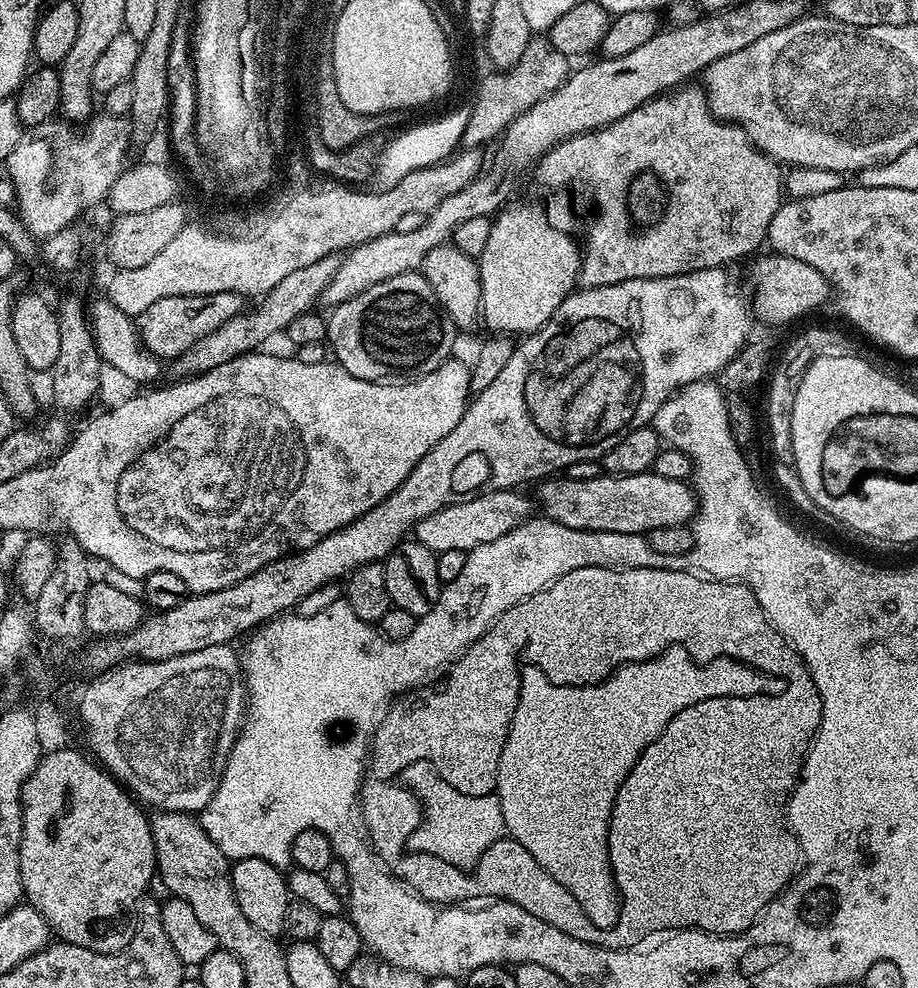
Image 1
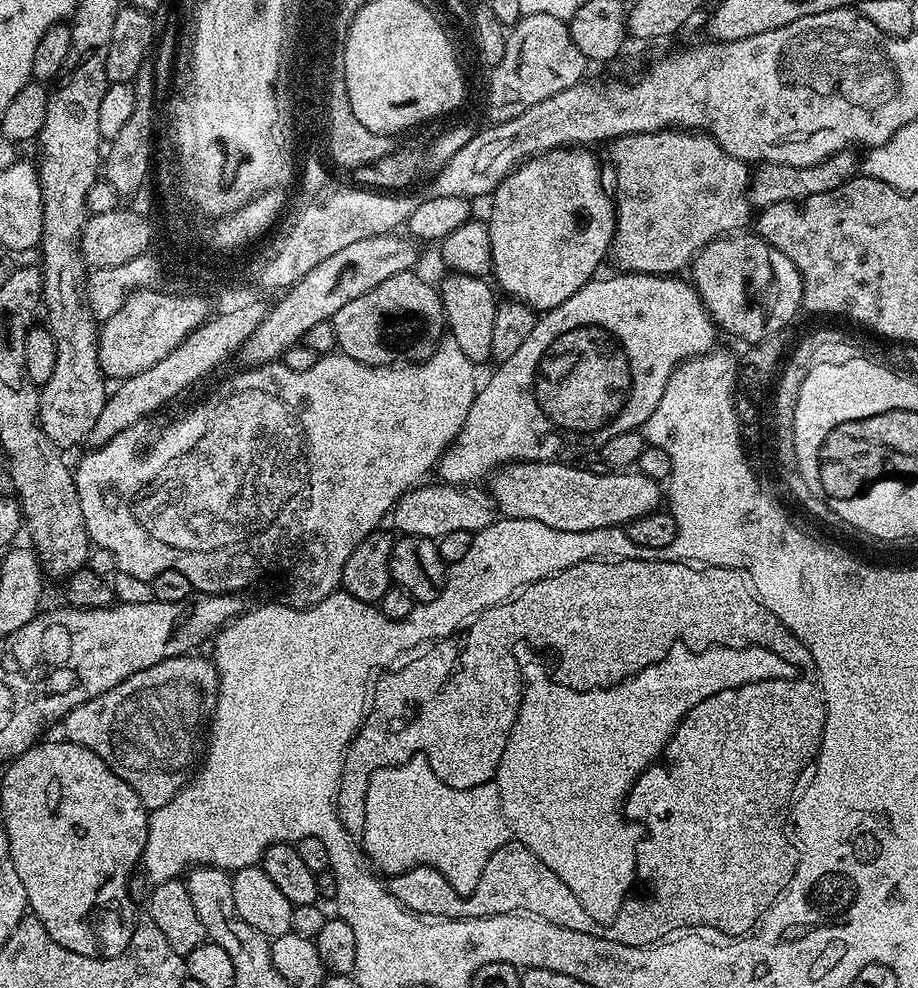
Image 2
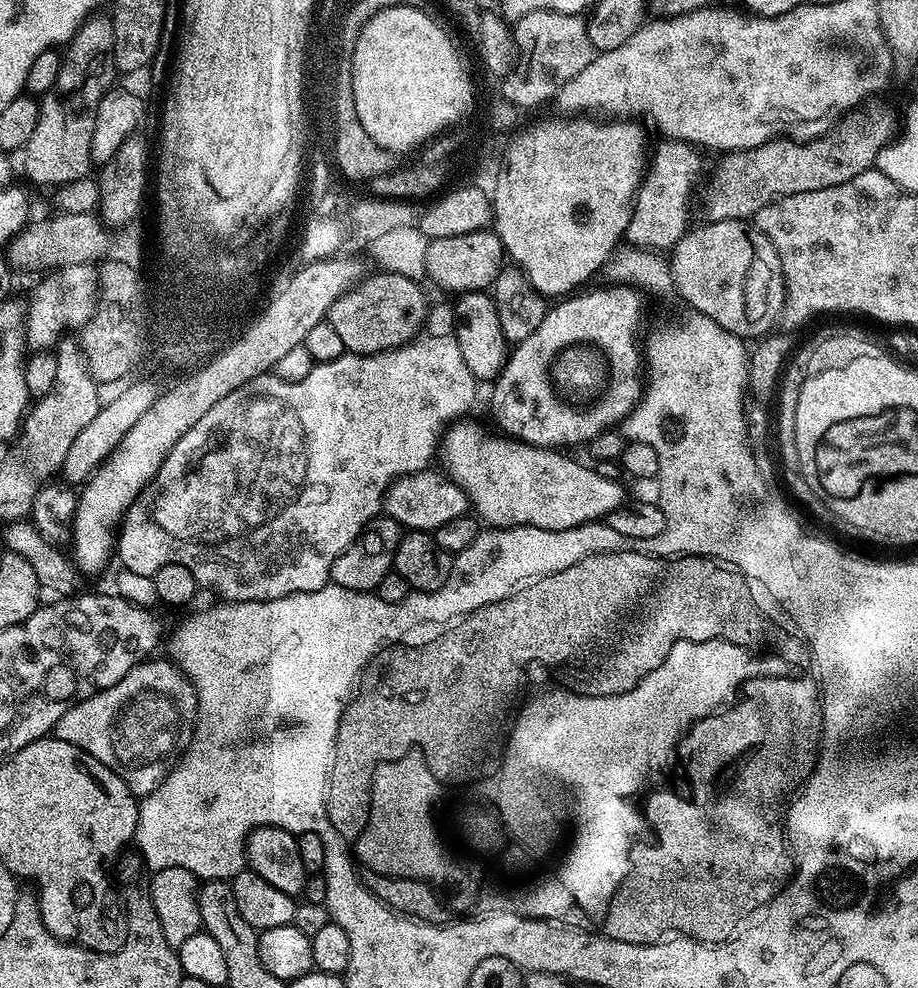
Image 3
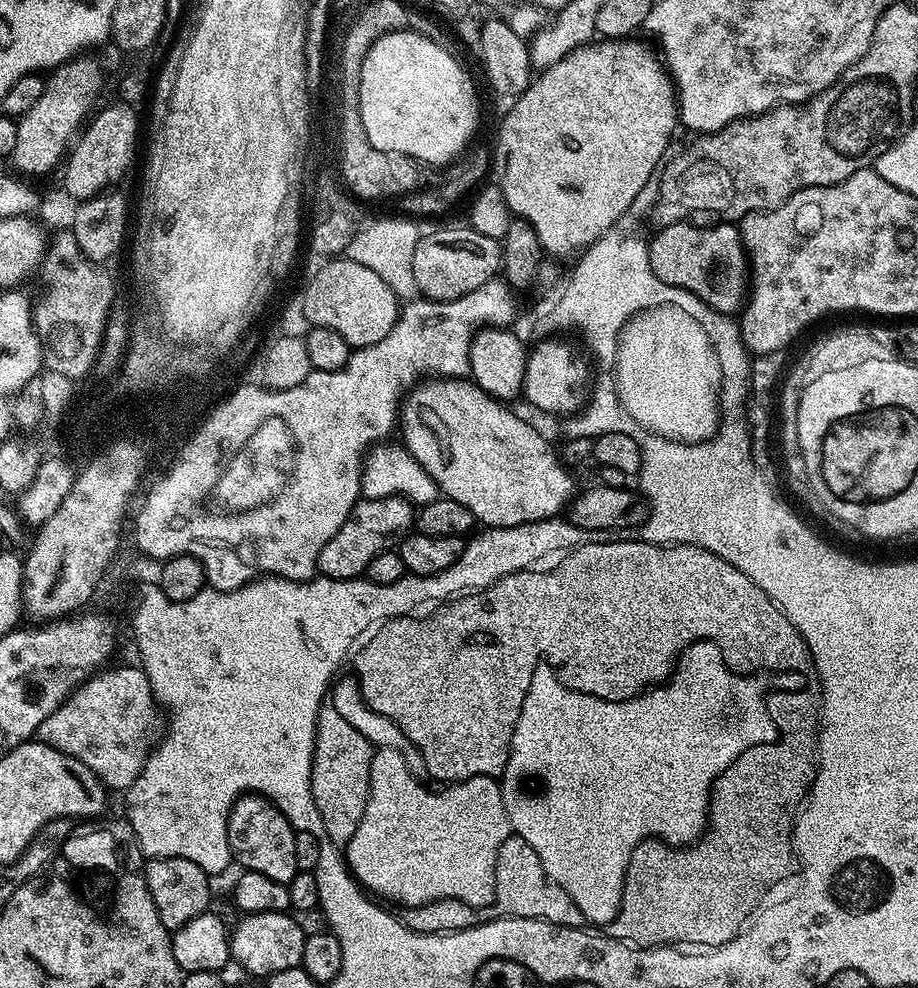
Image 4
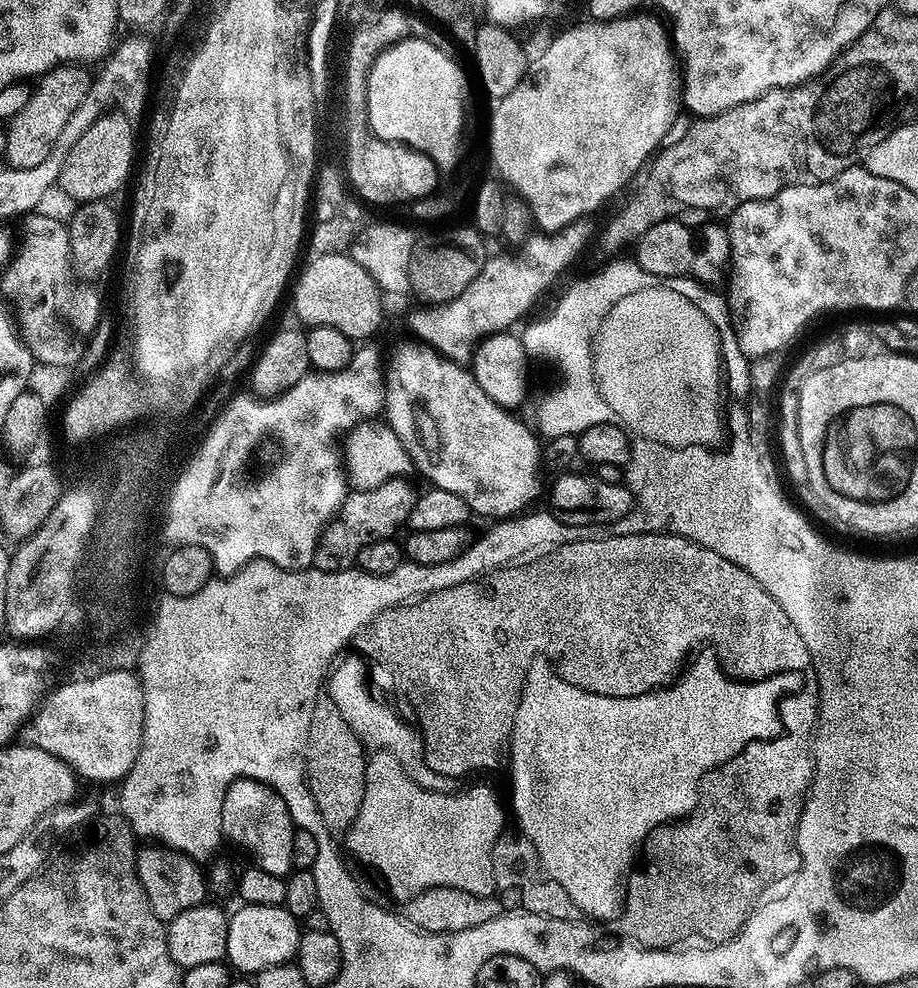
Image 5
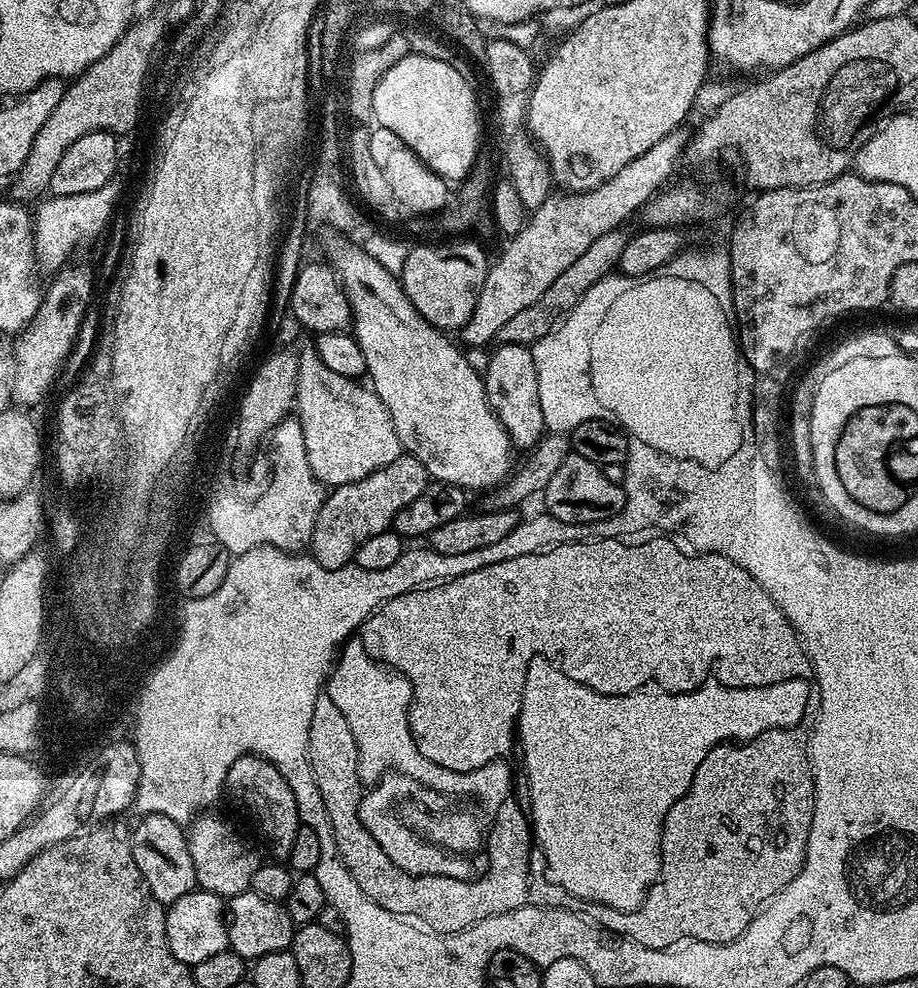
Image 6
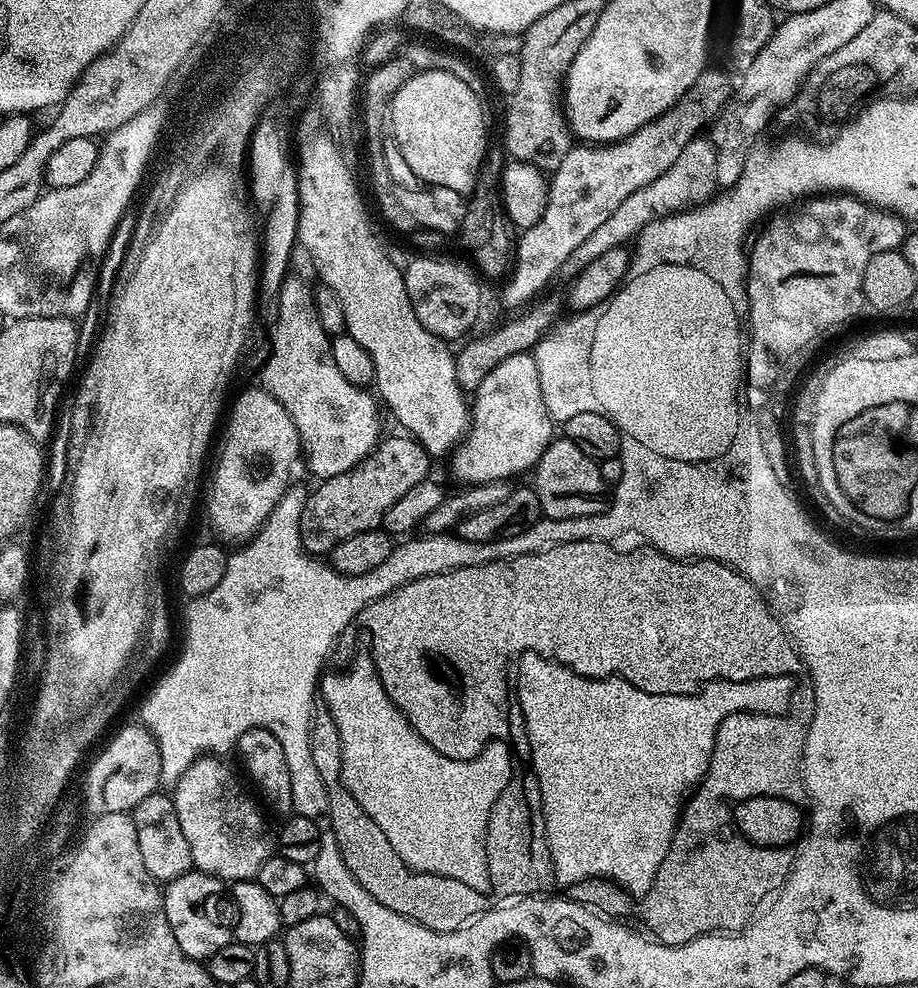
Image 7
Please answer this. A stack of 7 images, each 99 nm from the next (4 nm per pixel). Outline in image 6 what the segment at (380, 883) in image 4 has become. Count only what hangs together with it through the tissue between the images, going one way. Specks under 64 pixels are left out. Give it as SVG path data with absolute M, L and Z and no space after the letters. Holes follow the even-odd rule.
M391 770L384 773L375 784L371 785L363 793L361 798L360 816L362 825L370 832L371 838L382 846L382 851L390 858L396 867L401 867L411 876L416 875L444 875L446 878L462 880L473 879L471 859L457 858L455 855L446 854L444 849L429 842L423 835L411 832L401 817L391 811L392 802L403 792L407 791L407 781L401 779L401 775Z

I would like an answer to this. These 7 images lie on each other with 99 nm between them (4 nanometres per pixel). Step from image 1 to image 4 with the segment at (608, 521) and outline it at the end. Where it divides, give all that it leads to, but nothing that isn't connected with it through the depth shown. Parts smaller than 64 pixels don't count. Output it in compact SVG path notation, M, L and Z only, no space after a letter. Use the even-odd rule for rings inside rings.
M450 378L436 380L431 384L433 385L424 390L424 404L403 405L402 444L420 463L422 470L426 470L430 478L434 478L437 489L447 499L462 502L462 506L470 510L473 521L480 523L481 520L484 526L492 530L550 520L565 511L566 505L574 496L572 476L556 457L555 450L548 445L547 438L534 425L515 416L508 409L511 407L483 392L471 379Z

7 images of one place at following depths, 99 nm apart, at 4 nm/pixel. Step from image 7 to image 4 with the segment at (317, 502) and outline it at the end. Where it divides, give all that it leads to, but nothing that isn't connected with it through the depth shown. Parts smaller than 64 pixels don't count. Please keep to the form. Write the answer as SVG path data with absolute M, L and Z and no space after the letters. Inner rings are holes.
M401 496L357 500L346 522L342 522L338 534L334 534L334 538L330 538L326 546L322 546L322 554L316 563L319 575L329 576L335 580L354 580L363 577L370 562L374 562L378 554L389 551L391 544L388 543L392 539L395 541L403 537L413 524L414 505Z

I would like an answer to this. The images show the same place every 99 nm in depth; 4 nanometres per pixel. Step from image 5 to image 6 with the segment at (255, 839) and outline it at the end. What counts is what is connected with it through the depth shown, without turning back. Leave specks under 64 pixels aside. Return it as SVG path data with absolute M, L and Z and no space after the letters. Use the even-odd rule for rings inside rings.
M243 756L234 762L234 766L230 766L224 787L227 795L232 795L248 811L265 846L276 855L273 857L280 862L287 861L294 846L294 837L302 827L298 802L294 798L294 790L290 790L290 782L282 778L280 771L270 761L260 756Z

